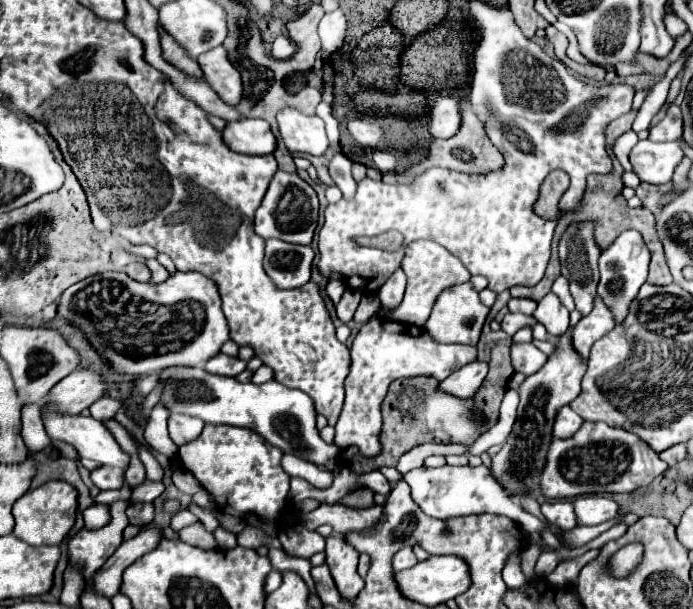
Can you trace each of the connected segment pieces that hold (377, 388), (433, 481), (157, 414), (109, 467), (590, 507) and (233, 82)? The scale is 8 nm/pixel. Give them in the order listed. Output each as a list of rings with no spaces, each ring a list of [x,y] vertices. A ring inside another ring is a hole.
[[[371,318],[359,330],[351,346],[351,372],[345,378],[345,404],[335,426],[335,446],[345,450],[347,446],[359,446],[361,454],[377,456],[381,450],[381,402],[387,388],[397,378],[411,376],[433,376],[445,380],[463,364],[477,360],[477,346],[459,344],[437,344],[425,330],[415,326],[404,326],[397,321]]]
[[[445,464],[441,468],[421,466],[421,468],[407,472],[403,478],[411,486],[413,500],[427,516],[447,520],[447,518],[455,518],[455,516],[491,512],[491,514],[509,516],[513,522],[521,524],[521,528],[525,532],[539,532],[543,528],[543,522],[539,518],[525,512],[521,506],[517,506],[507,496],[507,492],[501,488],[501,484],[497,484],[497,480],[493,480],[487,466],[477,466],[477,468],[473,468],[473,466],[449,466],[449,464]]]
[[[159,402],[149,416],[149,422],[145,426],[145,442],[151,450],[157,450],[159,454],[167,456],[167,458],[175,458],[177,456],[177,444],[169,438],[167,432],[167,418],[169,418],[169,410]]]
[[[45,410],[43,412],[43,424],[45,424],[45,430],[47,430],[49,438],[73,444],[81,458],[91,458],[91,460],[97,460],[97,462],[103,464],[101,468],[91,472],[91,480],[93,480],[93,484],[99,490],[113,490],[113,488],[121,488],[123,486],[123,476],[125,476],[127,466],[129,466],[129,456],[117,446],[113,434],[101,422],[97,422],[91,416],[59,414],[59,412]]]
[[[589,494],[577,497],[575,514],[581,526],[595,526],[605,520],[611,520],[617,516],[619,506],[610,496],[603,494]]]
[[[217,46],[197,58],[201,64],[201,70],[205,74],[205,80],[211,84],[211,88],[231,106],[237,106],[241,102],[241,74],[227,58],[227,52],[223,46]]]

